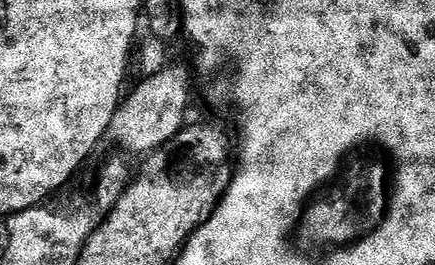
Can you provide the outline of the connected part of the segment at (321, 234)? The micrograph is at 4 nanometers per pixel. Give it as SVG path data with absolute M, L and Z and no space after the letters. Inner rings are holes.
M363 158L360 162L353 162L342 171L338 179L339 186L332 185L324 189L306 203L297 227L297 238L300 243L303 241L311 246L327 246L323 248L350 246L352 242L358 242L360 238L375 231L387 217L388 163L378 162L375 158Z

